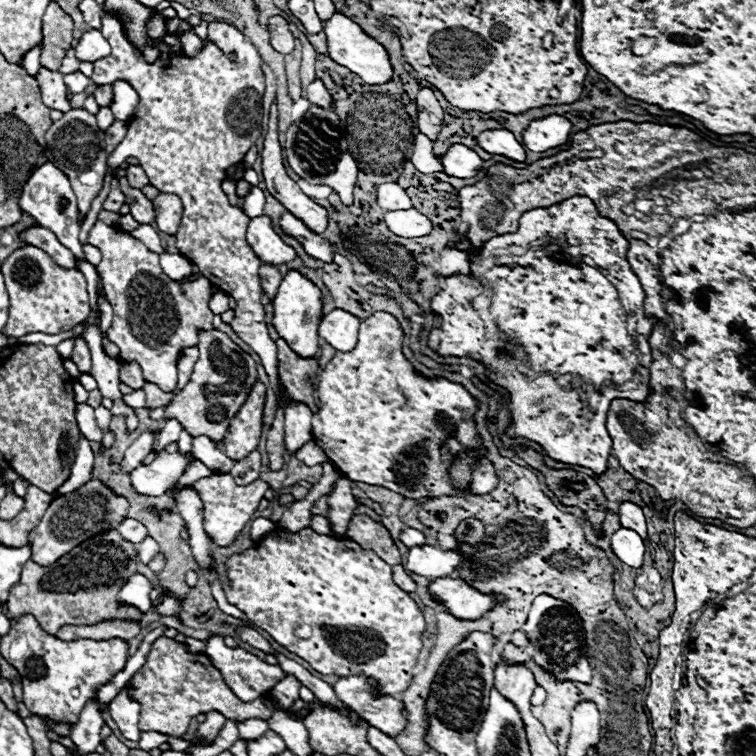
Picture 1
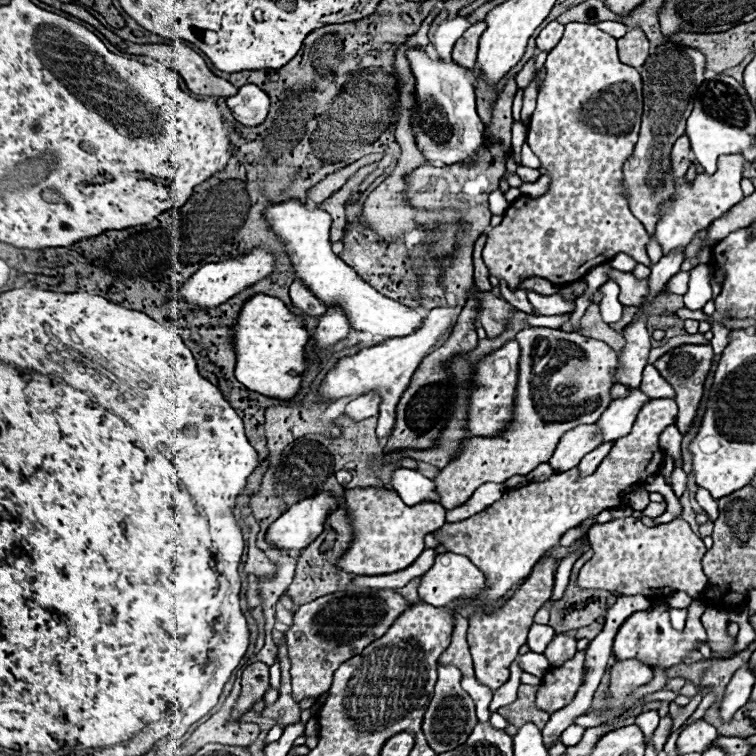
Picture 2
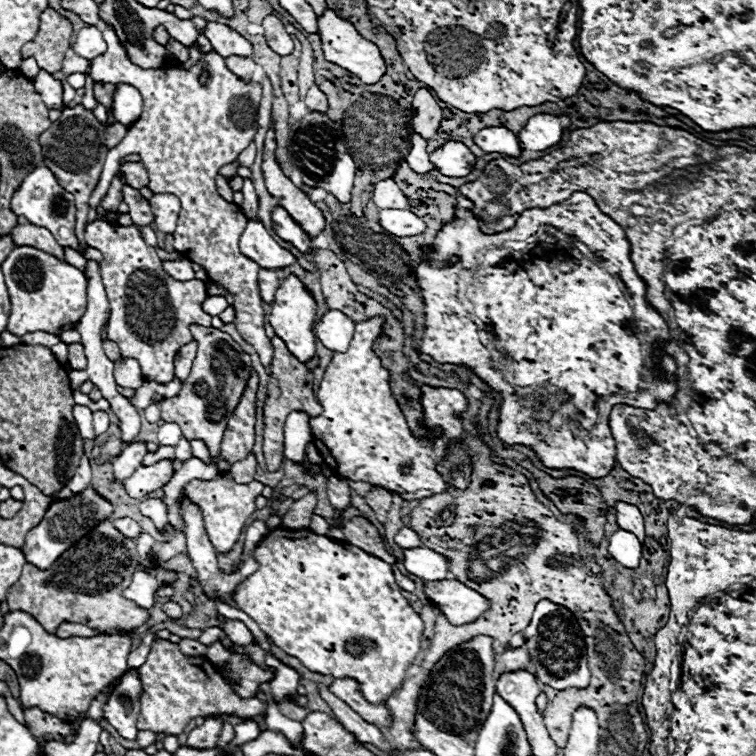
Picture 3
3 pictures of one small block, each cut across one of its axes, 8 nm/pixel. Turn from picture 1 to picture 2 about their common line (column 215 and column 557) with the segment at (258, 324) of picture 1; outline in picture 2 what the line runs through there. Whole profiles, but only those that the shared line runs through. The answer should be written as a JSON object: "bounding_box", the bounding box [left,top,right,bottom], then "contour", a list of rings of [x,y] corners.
{"bounding_box":[484,22,650,290],"contour":[[[570,22],[564,26],[560,42],[548,52],[546,58],[546,82],[538,92],[538,104],[528,124],[528,146],[540,160],[540,168],[550,176],[548,190],[538,196],[518,196],[508,210],[500,226],[488,232],[484,246],[484,264],[490,276],[504,280],[508,288],[516,290],[522,282],[522,274],[532,274],[550,280],[556,286],[580,280],[594,266],[612,260],[624,252],[636,262],[650,266],[646,256],[646,244],[650,242],[644,226],[632,216],[628,200],[620,192],[622,162],[632,154],[638,140],[642,118],[642,78],[636,68],[622,64],[616,52],[616,38],[584,22]]]}

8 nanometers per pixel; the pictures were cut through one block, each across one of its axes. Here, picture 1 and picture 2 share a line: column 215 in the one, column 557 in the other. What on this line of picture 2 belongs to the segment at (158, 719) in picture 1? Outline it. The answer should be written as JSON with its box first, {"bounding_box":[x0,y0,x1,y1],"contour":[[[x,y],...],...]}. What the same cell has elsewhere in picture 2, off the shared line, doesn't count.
{"bounding_box":[536,650,586,714],"contour":[[[580,650],[574,654],[574,658],[566,660],[562,666],[548,668],[536,692],[536,708],[552,714],[574,700],[586,674],[584,654],[586,652]]]}

